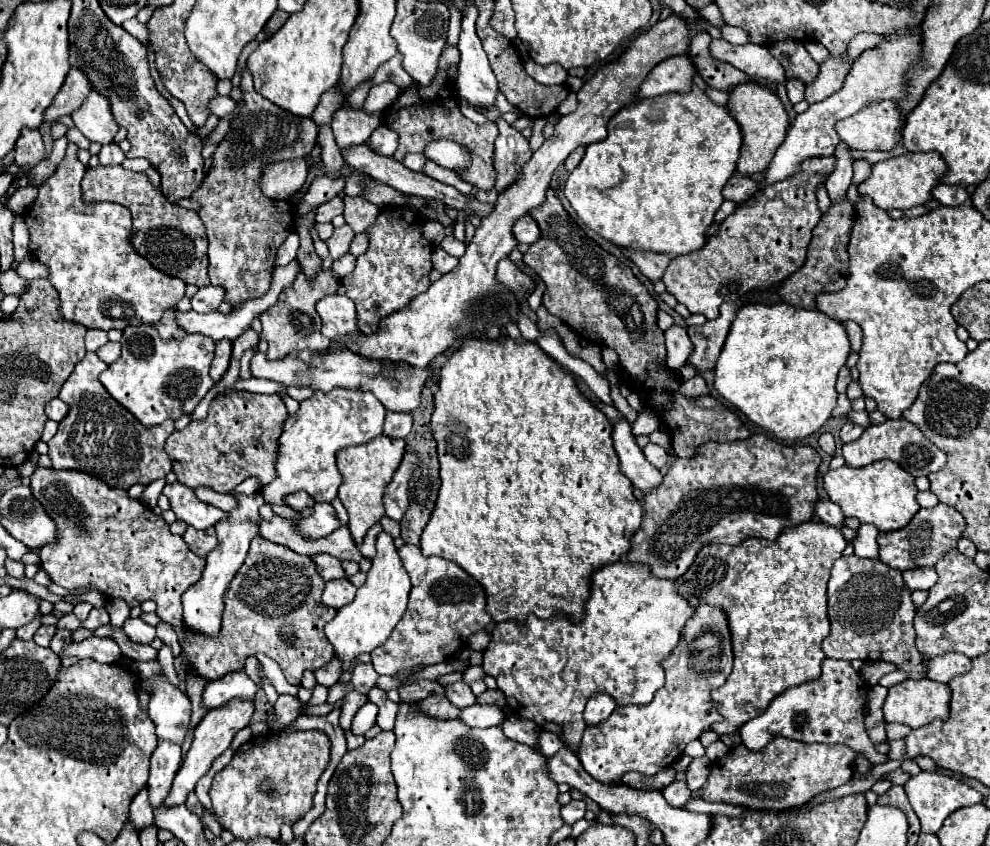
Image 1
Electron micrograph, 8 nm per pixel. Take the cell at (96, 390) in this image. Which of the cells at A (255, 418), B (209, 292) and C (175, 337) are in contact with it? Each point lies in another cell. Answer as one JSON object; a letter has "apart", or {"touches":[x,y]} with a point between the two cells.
{"A":{"touches":[166,450]},"B":"apart","C":{"touches":[126,408]}}

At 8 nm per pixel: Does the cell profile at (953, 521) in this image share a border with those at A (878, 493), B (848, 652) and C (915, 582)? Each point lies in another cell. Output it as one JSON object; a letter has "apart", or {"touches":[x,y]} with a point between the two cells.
{"A":{"touches":[901,527]},"B":{"touches":[888,565]},"C":{"touches":[918,566]}}

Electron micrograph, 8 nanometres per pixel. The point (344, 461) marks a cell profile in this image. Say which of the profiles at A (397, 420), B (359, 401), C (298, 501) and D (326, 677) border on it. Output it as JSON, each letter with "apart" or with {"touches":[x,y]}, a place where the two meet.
{"A":{"touches":[392,437]},"B":{"touches":[345,447]},"C":"apart","D":"apart"}

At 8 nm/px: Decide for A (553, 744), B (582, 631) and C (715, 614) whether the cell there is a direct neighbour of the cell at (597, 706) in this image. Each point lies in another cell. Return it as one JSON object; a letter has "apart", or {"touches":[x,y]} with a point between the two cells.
{"A":"apart","B":{"touches":[590,696]},"C":{"touches":[602,721]}}

